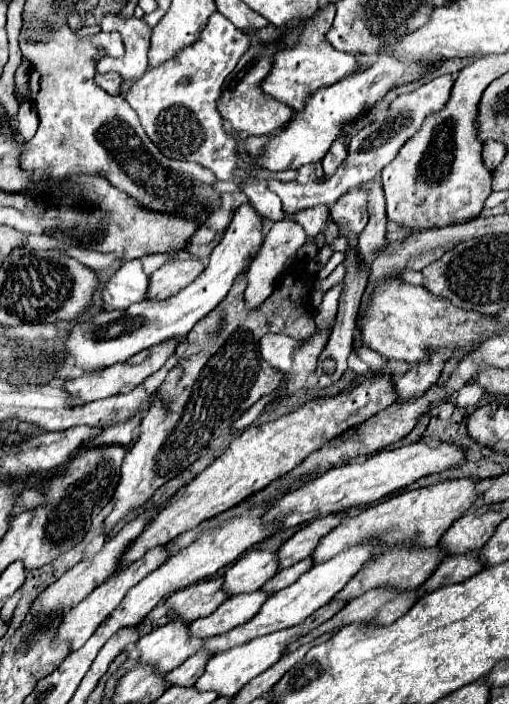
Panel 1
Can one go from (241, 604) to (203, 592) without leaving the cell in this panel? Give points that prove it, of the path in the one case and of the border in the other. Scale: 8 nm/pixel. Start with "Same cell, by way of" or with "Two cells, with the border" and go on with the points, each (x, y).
Two cells, with the border (187, 624), (200, 617), (207, 617), (227, 598)

